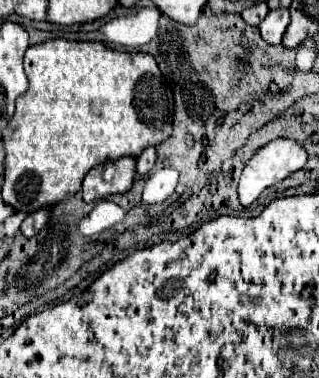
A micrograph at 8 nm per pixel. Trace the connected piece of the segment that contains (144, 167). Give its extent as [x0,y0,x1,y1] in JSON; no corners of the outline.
[137,148,155,176]

